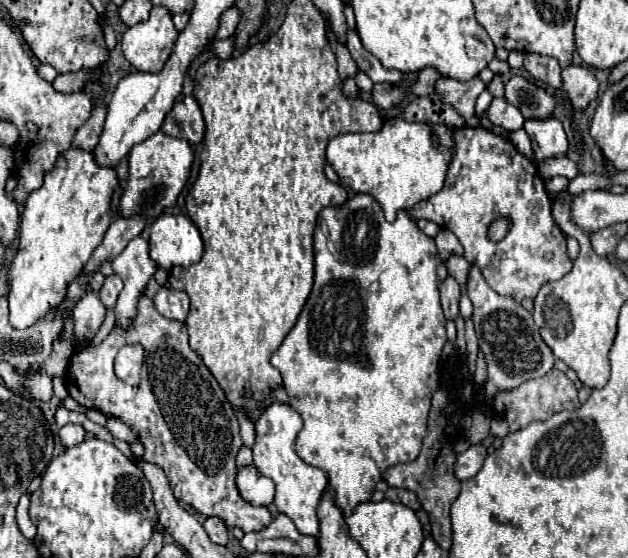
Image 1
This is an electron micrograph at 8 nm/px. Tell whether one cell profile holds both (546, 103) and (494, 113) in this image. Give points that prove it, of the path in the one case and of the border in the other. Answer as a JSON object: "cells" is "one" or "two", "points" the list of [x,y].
{"cells":"two","points":[[504,97],[510,104],[512,104],[512,106],[515,106],[516,108],[518,108],[518,110],[520,110],[525,121]]}

